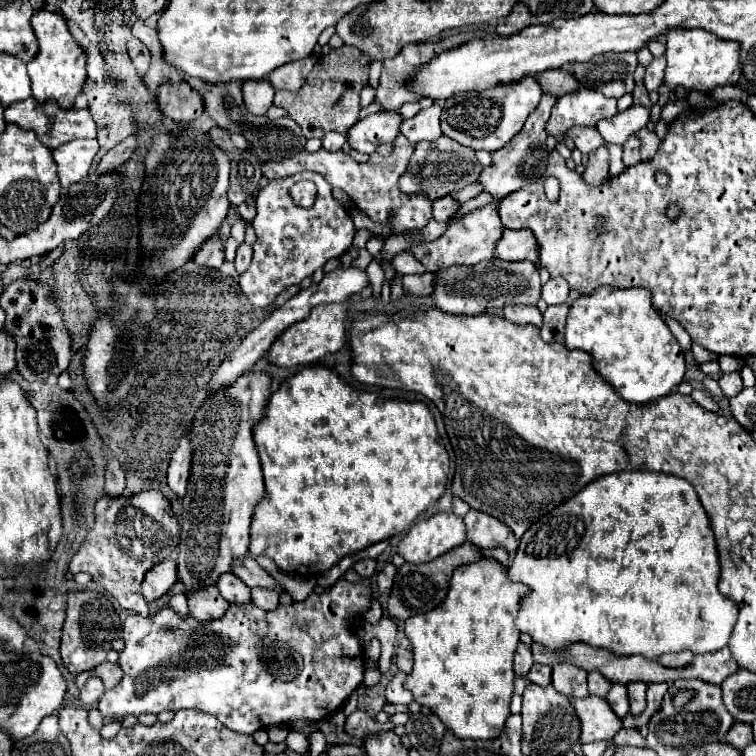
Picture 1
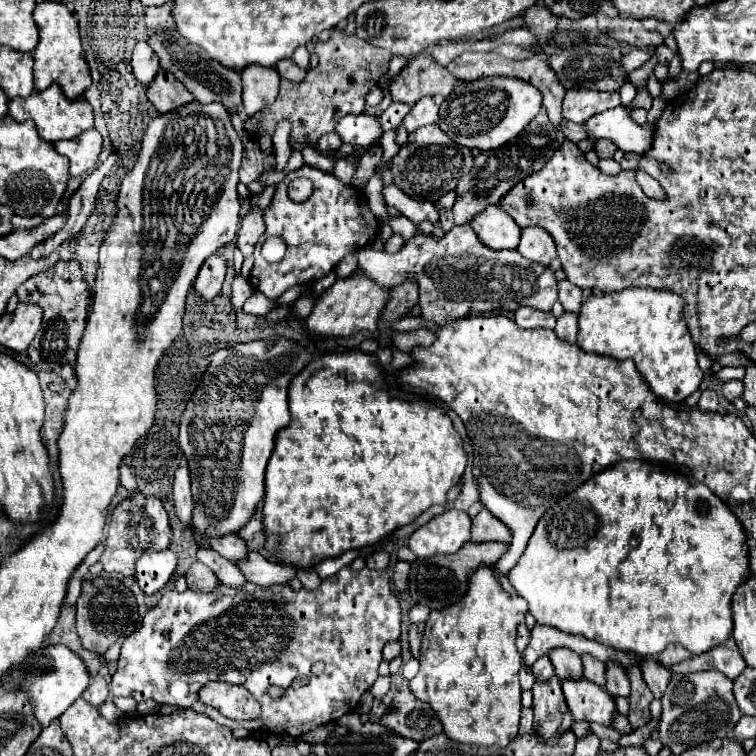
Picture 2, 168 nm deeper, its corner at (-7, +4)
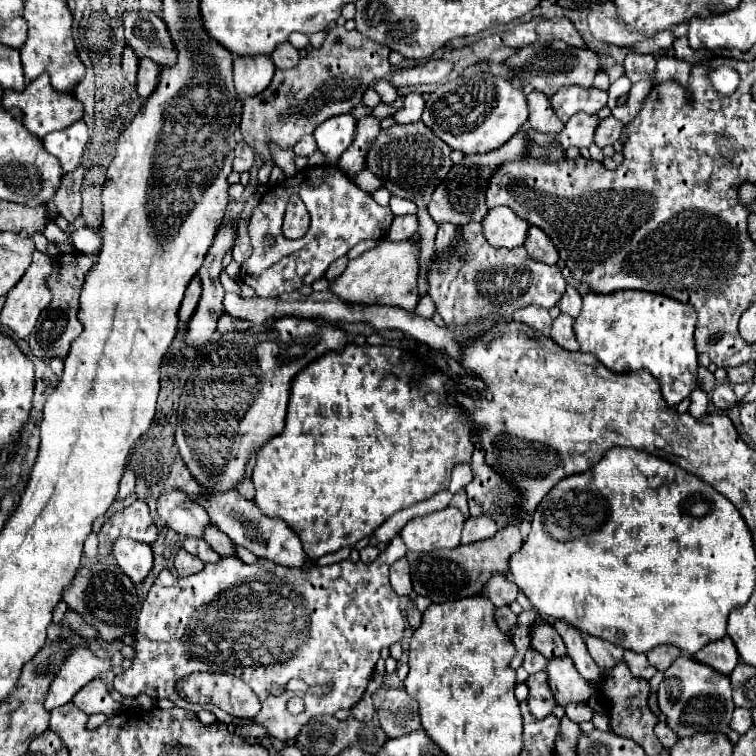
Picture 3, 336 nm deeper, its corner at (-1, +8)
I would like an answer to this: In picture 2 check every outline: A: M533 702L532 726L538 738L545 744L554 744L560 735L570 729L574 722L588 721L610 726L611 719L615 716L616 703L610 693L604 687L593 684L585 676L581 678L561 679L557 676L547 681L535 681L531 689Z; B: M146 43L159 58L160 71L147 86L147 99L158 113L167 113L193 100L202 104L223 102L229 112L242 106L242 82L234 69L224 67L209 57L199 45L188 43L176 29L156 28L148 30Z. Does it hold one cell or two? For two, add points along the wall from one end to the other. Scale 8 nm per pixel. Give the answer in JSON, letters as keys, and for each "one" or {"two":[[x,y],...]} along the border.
{"A":{"two":[[560,680],[561,692],[566,707],[574,721]]},"B":{"two":[[160,70],[169,71],[194,99]]}}

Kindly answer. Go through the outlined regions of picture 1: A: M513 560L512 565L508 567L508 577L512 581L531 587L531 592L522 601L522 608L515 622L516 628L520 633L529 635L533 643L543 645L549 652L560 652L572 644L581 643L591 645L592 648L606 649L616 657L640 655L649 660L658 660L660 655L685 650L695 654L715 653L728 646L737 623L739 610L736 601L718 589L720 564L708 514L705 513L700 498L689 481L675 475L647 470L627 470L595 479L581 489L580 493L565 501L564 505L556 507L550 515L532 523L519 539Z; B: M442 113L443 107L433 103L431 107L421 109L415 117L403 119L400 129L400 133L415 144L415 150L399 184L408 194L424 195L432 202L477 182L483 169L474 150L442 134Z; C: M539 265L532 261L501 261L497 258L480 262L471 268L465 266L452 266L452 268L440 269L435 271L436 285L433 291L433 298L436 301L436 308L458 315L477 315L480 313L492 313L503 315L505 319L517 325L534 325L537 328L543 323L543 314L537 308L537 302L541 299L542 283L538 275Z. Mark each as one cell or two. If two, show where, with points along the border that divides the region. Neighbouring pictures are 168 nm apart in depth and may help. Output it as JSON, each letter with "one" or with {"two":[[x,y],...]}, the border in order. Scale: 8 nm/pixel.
{"A":"one","B":{"two":[[442,135],[433,141],[422,140],[414,143]]},"C":{"two":[[536,306],[530,304],[508,305],[501,312],[502,314]]}}

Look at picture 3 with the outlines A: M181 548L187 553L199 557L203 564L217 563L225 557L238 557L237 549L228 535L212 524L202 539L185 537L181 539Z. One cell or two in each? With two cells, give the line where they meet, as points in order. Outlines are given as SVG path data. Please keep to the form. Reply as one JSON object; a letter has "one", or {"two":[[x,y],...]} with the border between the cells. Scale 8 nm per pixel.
{"A":{"two":[[202,539],[212,548],[221,558]]}}

